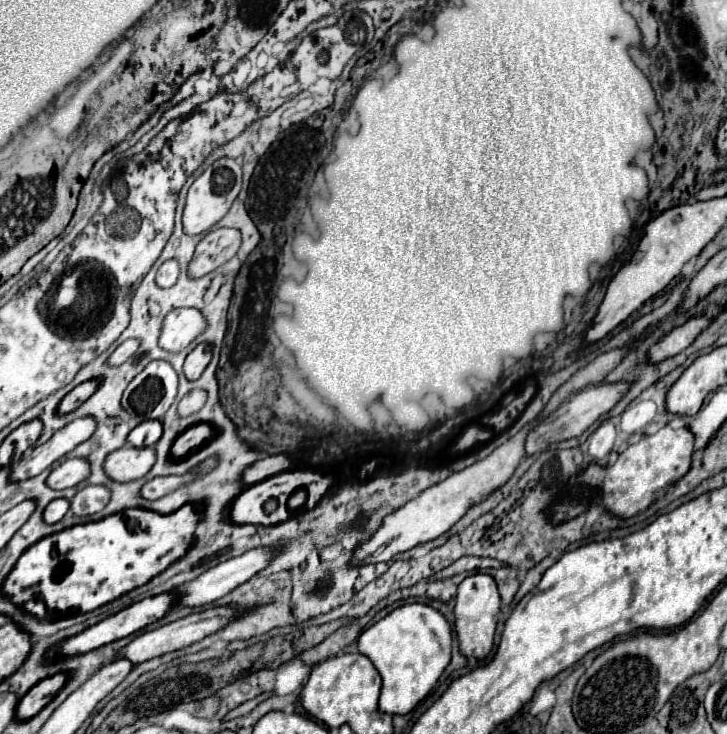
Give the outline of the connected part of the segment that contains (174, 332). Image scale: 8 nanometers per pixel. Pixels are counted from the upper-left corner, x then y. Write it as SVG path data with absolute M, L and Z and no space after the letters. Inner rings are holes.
M177 308L165 316L163 332L159 338L161 348L169 352L185 350L207 328L207 320L197 308Z

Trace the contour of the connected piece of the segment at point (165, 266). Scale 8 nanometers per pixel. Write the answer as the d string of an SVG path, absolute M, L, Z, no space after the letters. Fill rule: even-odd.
M175 258L163 262L157 270L157 284L161 288L169 288L177 282L177 276L179 276L179 262Z

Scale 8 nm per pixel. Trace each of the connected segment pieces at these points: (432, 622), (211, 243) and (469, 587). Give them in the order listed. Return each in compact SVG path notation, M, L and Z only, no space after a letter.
M403 604L385 618L365 628L357 640L359 652L365 654L383 678L379 708L387 714L411 712L435 686L451 660L451 626L445 616L429 604Z
M217 228L205 234L205 238L197 244L195 256L189 264L189 276L199 278L227 260L231 260L241 246L241 232L237 228Z
M477 572L467 576L457 588L457 606L454 608L454 632L461 648L461 654L485 658L493 648L493 636L497 626L497 616L501 610L501 596L493 576Z

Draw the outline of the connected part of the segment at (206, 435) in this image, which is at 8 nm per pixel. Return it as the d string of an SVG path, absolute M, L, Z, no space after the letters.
M205 422L187 428L187 430L175 440L175 444L173 444L173 448L171 448L173 458L175 458L175 460L181 460L181 458L197 452L205 442L213 440L215 434L217 434L217 428L213 428L211 424L205 424Z

